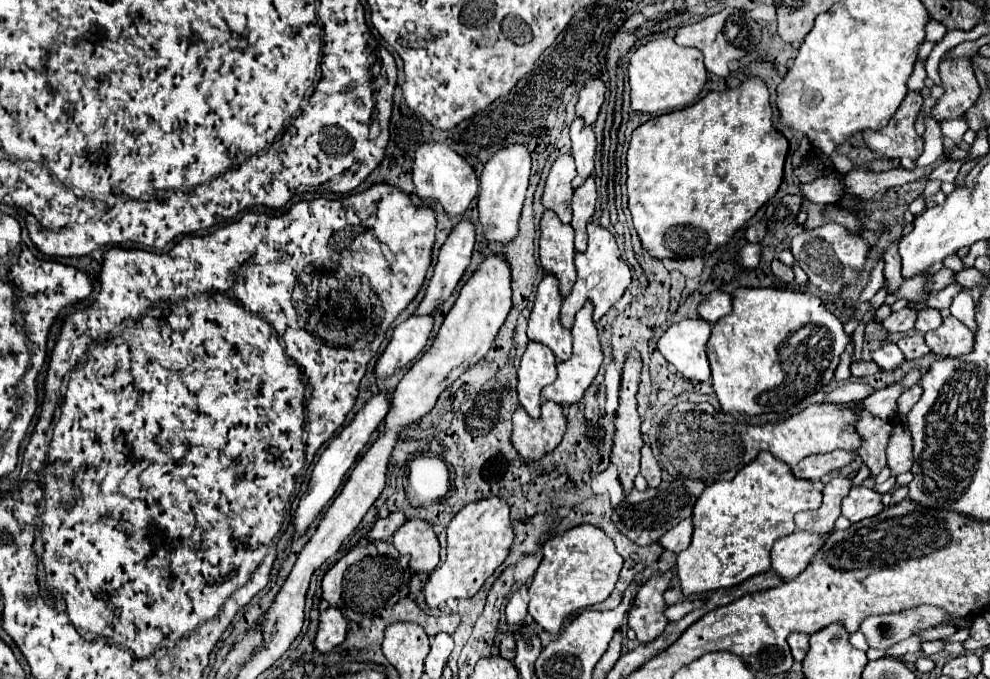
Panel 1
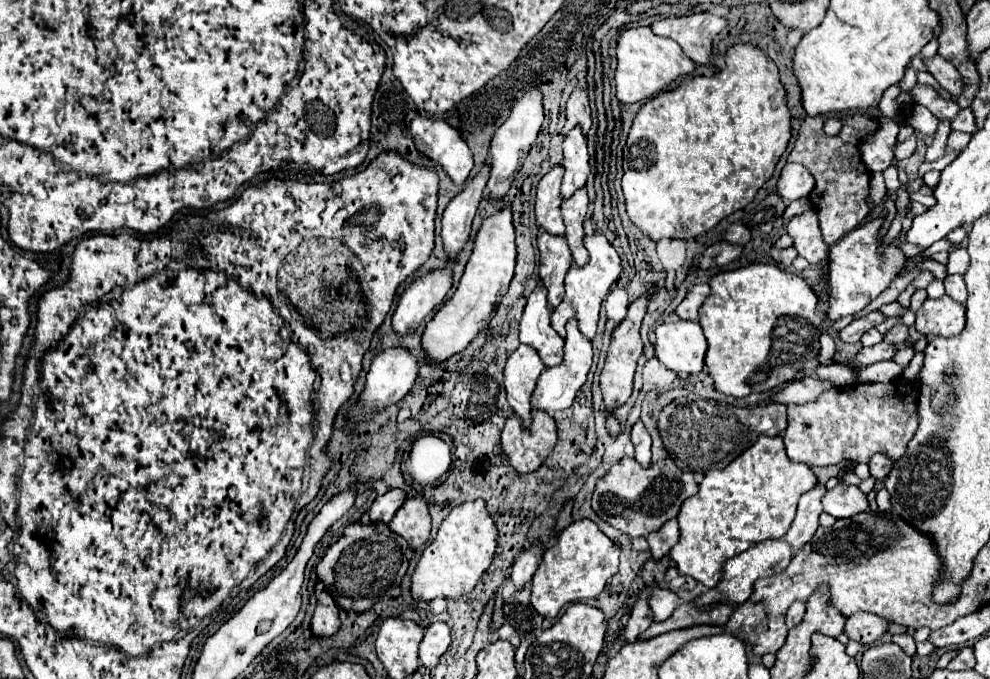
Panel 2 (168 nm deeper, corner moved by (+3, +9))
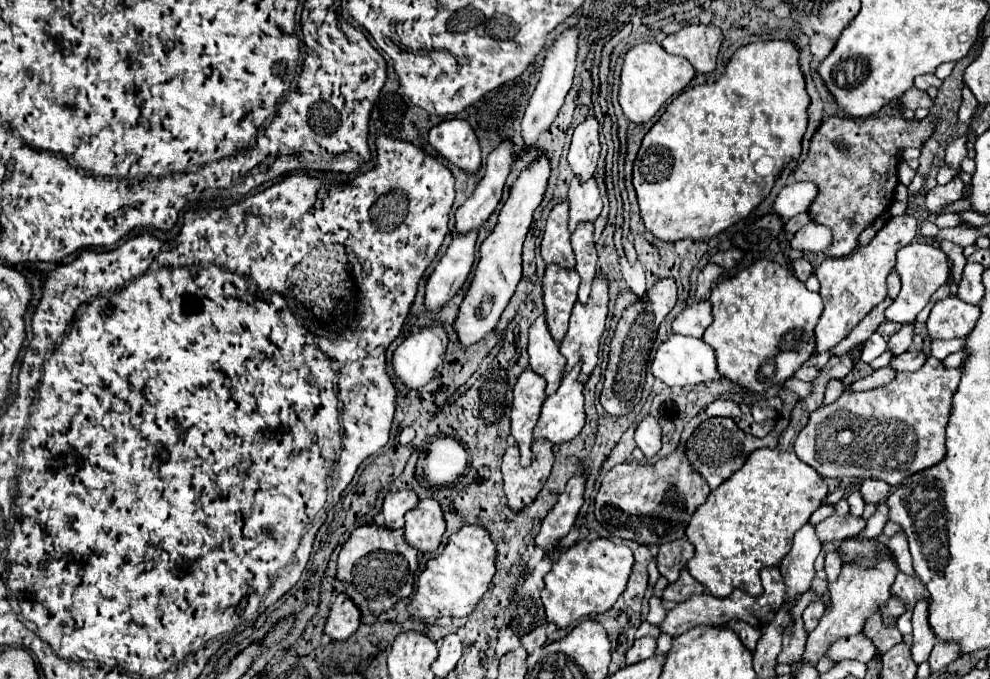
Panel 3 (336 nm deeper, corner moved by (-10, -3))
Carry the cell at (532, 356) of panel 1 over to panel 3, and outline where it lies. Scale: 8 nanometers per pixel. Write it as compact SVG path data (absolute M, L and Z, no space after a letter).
M532 370L522 372L514 386L514 400L512 400L512 414L510 414L510 436L516 440L522 466L528 466L532 462L530 434L538 422L542 402L546 400L544 388L546 388L546 382L542 382L542 378L538 378L538 374L532 374Z

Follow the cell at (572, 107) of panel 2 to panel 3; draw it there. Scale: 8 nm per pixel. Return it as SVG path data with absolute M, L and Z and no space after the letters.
M586 118L580 126L574 128L574 136L568 150L568 164L572 172L582 178L582 182L590 180L596 170L600 154L600 142L598 142L598 120Z

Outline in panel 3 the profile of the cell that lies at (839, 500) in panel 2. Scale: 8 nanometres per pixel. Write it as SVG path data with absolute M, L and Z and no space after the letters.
M834 514L816 526L816 536L822 544L824 542L842 542L842 540L862 532L864 526L866 526L866 522L862 518L854 518L850 514L846 514L846 516Z

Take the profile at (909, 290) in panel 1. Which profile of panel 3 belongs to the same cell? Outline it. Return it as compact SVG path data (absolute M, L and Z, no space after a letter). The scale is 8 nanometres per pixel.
M902 214L890 218L876 232L876 236L868 246L854 250L854 254L848 254L846 258L826 258L816 268L814 274L820 280L820 296L824 302L824 312L814 328L814 338L816 338L814 354L822 354L834 348L876 304L880 304L886 298L886 278L894 270L896 252L902 246L916 240L916 236L918 236L918 222L912 216Z

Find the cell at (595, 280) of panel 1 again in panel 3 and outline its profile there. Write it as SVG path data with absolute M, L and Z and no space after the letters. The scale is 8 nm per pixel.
M598 274L594 284L592 284L592 292L590 292L590 300L586 306L576 304L572 314L570 314L570 328L566 338L560 342L560 352L566 358L566 368L564 372L570 372L574 368L574 364L582 364L580 368L580 376L578 382L588 382L596 362L598 362L598 346L600 346L600 336L604 332L604 324L606 324L606 314L608 314L608 282Z

